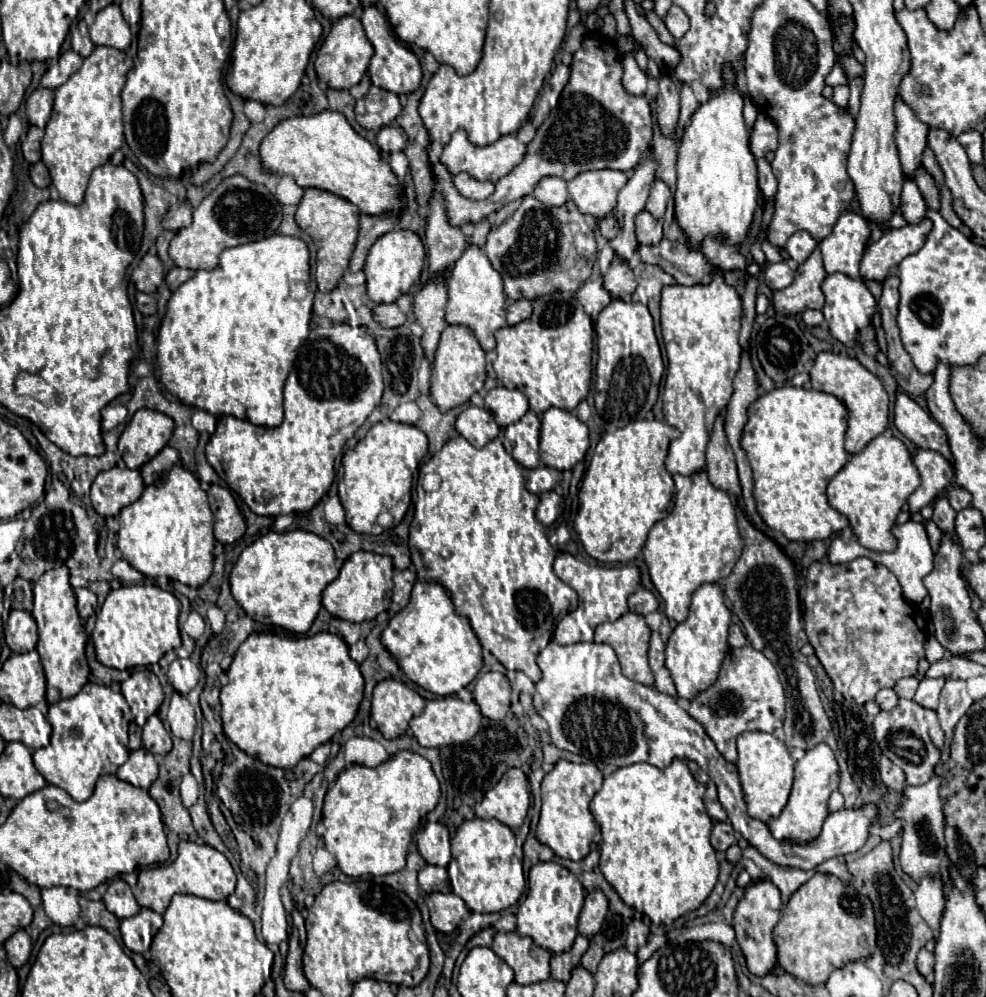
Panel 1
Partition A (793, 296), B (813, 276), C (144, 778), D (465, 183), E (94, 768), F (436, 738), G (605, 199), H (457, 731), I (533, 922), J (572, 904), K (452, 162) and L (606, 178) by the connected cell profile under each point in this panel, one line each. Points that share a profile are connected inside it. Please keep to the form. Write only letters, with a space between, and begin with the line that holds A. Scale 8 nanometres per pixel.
A B
C
D
E
F H
G L
I J
K

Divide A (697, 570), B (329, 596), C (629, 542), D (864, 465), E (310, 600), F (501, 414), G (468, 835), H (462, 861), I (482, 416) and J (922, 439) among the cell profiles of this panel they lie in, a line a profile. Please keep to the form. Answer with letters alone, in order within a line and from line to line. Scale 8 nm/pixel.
A
B
C
D
E
F
G H
I
J

